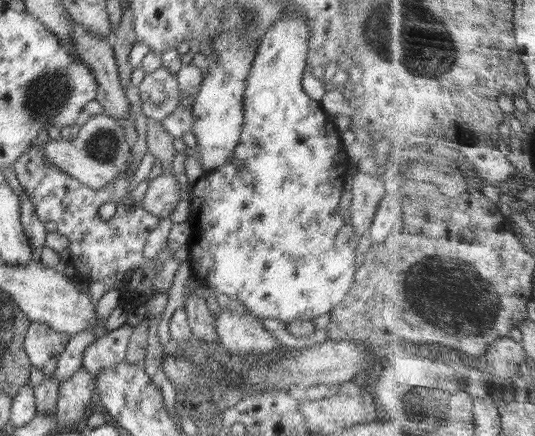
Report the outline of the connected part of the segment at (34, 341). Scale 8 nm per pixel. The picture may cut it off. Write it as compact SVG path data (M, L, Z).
M30 321L25 335L24 350L30 363L47 377L55 374L58 359L66 348L70 335L57 332L48 324Z

